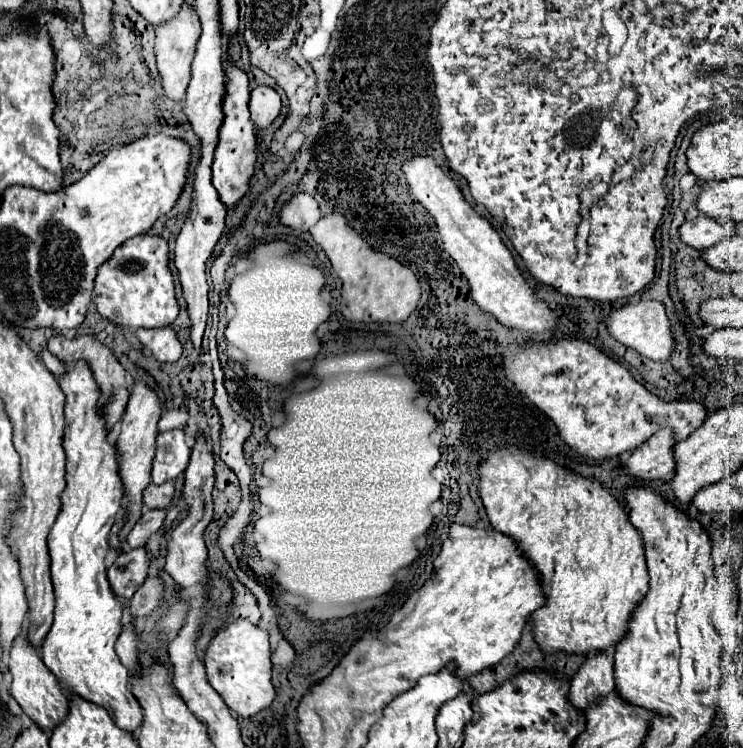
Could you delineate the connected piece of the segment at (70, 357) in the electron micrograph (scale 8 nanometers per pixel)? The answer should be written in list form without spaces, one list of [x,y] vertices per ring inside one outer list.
[[[53,336],[47,344],[49,352],[53,356],[59,358],[59,362],[67,364],[67,362],[81,362],[85,360],[89,366],[91,366],[91,374],[97,382],[97,388],[99,388],[99,402],[97,402],[97,412],[99,416],[103,416],[105,420],[105,426],[107,426],[107,432],[113,430],[113,426],[121,420],[123,412],[125,412],[125,406],[129,402],[129,382],[125,378],[125,370],[123,366],[117,362],[117,358],[113,356],[113,352],[103,346],[101,342],[97,342],[93,336],[79,336],[79,338],[65,338],[65,336]]]

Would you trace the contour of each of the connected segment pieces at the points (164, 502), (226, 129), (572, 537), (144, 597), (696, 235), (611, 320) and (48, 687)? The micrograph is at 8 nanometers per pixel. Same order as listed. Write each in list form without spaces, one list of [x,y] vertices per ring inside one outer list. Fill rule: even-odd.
[[[165,482],[161,486],[149,484],[143,492],[143,504],[149,510],[159,510],[159,508],[167,508],[173,500],[173,482]]]
[[[227,56],[223,58],[225,68],[225,98],[223,98],[223,124],[219,128],[219,142],[213,158],[213,186],[219,190],[219,198],[227,208],[233,208],[247,192],[247,182],[253,174],[255,164],[255,126],[249,118],[249,80],[241,66]]]
[[[501,448],[495,454],[489,452],[489,456],[479,466],[479,474],[481,474],[479,490],[481,490],[481,498],[483,498],[483,504],[485,504],[491,528],[501,532],[501,534],[507,534],[507,538],[511,538],[517,544],[521,556],[531,562],[533,570],[539,576],[539,582],[541,582],[541,588],[543,588],[543,594],[545,594],[545,604],[529,616],[531,624],[533,624],[533,630],[531,630],[533,640],[535,640],[539,652],[543,652],[543,654],[565,652],[565,654],[585,654],[587,656],[587,654],[593,654],[593,652],[607,652],[609,648],[617,646],[623,640],[623,636],[627,634],[629,620],[631,620],[635,608],[641,604],[641,600],[645,598],[645,594],[649,590],[649,574],[647,574],[647,566],[645,566],[641,536],[633,528],[633,524],[629,522],[623,506],[599,482],[583,478],[583,476],[575,476],[569,470],[557,466],[555,462],[551,462],[547,458],[535,458],[535,456],[531,456],[527,452],[519,452],[515,448]]]
[[[151,572],[145,580],[145,584],[135,592],[135,596],[131,598],[131,604],[129,604],[129,612],[131,612],[131,618],[137,620],[137,618],[145,618],[153,608],[159,606],[161,602],[161,594],[163,594],[163,588],[161,588],[161,580]]]
[[[703,214],[679,226],[679,238],[695,250],[705,250],[707,246],[717,244],[723,236],[725,228],[717,220]]]
[[[655,300],[637,302],[637,304],[623,304],[605,318],[607,332],[621,344],[637,350],[639,354],[651,358],[651,360],[665,360],[673,348],[673,338],[669,330],[669,322],[665,316],[665,306]]]
[[[19,636],[15,640],[15,646],[11,648],[9,654],[9,672],[13,676],[13,684],[11,684],[11,696],[19,702],[19,706],[23,708],[23,712],[43,730],[43,732],[51,732],[55,730],[57,724],[61,724],[61,720],[65,720],[67,712],[69,712],[69,702],[63,694],[63,688],[59,686],[59,682],[55,680],[55,676],[47,670],[47,666],[43,664],[43,660],[39,658],[37,650],[33,650],[29,646],[29,642],[25,640],[25,636]]]

